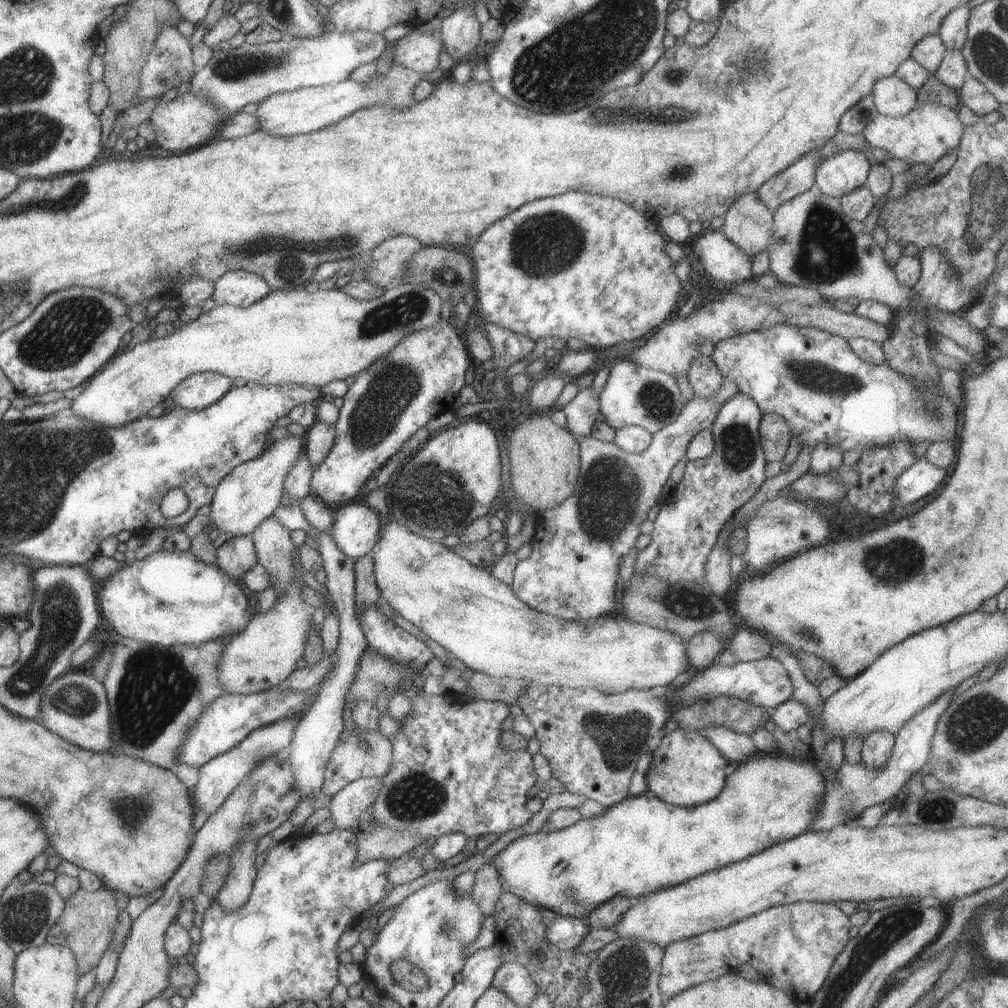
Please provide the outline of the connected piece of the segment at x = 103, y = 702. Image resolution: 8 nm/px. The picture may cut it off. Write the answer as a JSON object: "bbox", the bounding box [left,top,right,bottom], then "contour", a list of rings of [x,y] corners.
{"bbox":[37,670,112,752],"contour":[[[80,670],[58,676],[46,688],[42,694],[40,718],[37,722],[84,750],[105,752],[112,748],[112,716],[104,684]]]}

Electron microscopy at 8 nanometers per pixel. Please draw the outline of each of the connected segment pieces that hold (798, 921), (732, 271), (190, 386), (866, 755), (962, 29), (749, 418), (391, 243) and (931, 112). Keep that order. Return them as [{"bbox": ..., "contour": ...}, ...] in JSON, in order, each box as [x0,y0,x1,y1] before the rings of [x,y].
[{"bbox":[659,902,851,1004],"contour":[[[796,902],[768,908],[726,928],[672,942],[664,949],[661,963],[659,988],[663,1000],[668,1001],[686,988],[692,988],[706,980],[716,980],[728,972],[737,973],[742,964],[749,964],[757,970],[762,980],[782,990],[798,1004],[810,1003],[816,992],[824,985],[835,959],[851,940],[848,936],[850,928],[850,918],[840,910],[838,903]]]},{"bbox":[688,229,753,287],"contour":[[[708,229],[704,230],[702,234],[696,236],[698,240],[694,242],[693,249],[688,253],[692,259],[698,259],[704,269],[706,277],[715,281],[721,282],[727,286],[733,287],[737,283],[743,283],[750,279],[753,279],[752,264],[753,259],[750,258],[744,250],[737,248],[732,240],[728,240],[726,236],[720,230]]]},{"bbox":[170,372,233,410],"contour":[[[202,372],[184,378],[170,398],[176,407],[203,410],[215,404],[225,393],[232,389],[233,379],[214,372]]]},{"bbox":[861,730,895,768],"contour":[[[874,730],[863,739],[863,748],[861,751],[862,763],[869,768],[884,768],[892,756],[892,750],[895,746],[895,735],[888,730]]]},{"bbox":[938,5,970,50],"contour":[[[967,5],[952,10],[940,26],[938,35],[949,50],[962,49],[966,43],[970,8]]]},{"bbox":[635,392,767,586],"contour":[[[742,392],[726,401],[714,425],[710,429],[714,434],[714,453],[712,456],[696,461],[688,461],[684,478],[675,487],[671,497],[660,504],[660,512],[654,521],[654,530],[650,534],[652,542],[644,550],[639,550],[635,569],[640,574],[652,574],[660,580],[670,583],[680,581],[696,582],[704,586],[704,566],[712,548],[717,544],[718,534],[726,522],[732,520],[735,513],[751,500],[767,480],[765,476],[766,460],[759,438],[759,425],[763,413],[758,404]]]},{"bbox":[366,235,422,289],"contour":[[[397,235],[380,242],[372,250],[370,266],[366,270],[366,280],[387,289],[399,283],[406,272],[408,260],[422,248],[422,244],[409,235]]]},{"bbox":[863,102,964,167],"contour":[[[917,102],[916,106],[899,118],[891,118],[878,114],[870,124],[864,128],[863,136],[870,150],[884,150],[910,166],[925,164],[932,167],[944,154],[960,145],[964,125],[958,118],[958,109],[947,108],[940,104],[928,104]]]}]

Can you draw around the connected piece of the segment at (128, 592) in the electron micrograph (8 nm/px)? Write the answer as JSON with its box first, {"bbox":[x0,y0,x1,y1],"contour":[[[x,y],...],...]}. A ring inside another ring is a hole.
{"bbox":[97,551,252,646],"contour":[[[191,551],[154,552],[142,560],[136,560],[118,572],[107,574],[105,584],[97,586],[99,608],[104,618],[118,633],[118,637],[130,638],[159,646],[202,646],[212,640],[236,636],[244,632],[252,620],[249,593],[242,584],[230,578],[220,566],[205,564],[194,557]]]}

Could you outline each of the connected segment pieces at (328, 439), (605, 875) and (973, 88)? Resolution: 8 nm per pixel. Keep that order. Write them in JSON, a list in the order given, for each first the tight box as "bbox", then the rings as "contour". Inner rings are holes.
[{"bbox":[304,421,336,469],"contour":[[[317,421],[312,428],[306,430],[304,436],[305,454],[314,469],[327,459],[336,444],[335,437],[335,424]]]},{"bbox":[491,753,826,920],"contour":[[[757,753],[755,756],[750,757],[749,760],[738,765],[735,772],[726,778],[726,785],[722,788],[722,792],[718,794],[717,798],[710,800],[710,802],[687,808],[669,804],[657,797],[647,798],[645,794],[642,794],[640,797],[629,795],[619,804],[608,807],[602,816],[594,816],[594,818],[590,819],[583,818],[570,827],[550,833],[539,831],[536,834],[524,835],[508,844],[501,852],[498,852],[491,862],[505,883],[502,886],[504,892],[514,894],[514,896],[518,896],[521,900],[526,900],[528,904],[537,906],[540,910],[547,908],[556,913],[556,915],[572,916],[587,920],[596,908],[599,908],[608,900],[612,900],[614,896],[626,896],[636,900],[640,896],[650,894],[650,892],[658,892],[658,890],[665,890],[666,888],[676,886],[676,884],[683,884],[686,880],[701,876],[706,872],[710,872],[710,870],[723,868],[728,866],[728,864],[732,864],[732,862],[744,860],[744,858],[759,854],[769,847],[801,836],[804,832],[810,831],[810,828],[816,824],[816,816],[820,814],[820,806],[824,802],[824,796],[826,796],[825,778],[817,768],[816,761],[813,758],[801,760],[781,753]]]},{"bbox":[959,73,1001,117],"contour":[[[969,73],[964,78],[964,85],[960,88],[959,96],[962,105],[967,106],[980,117],[994,112],[1000,108],[1001,101],[996,100],[992,94],[974,76]]]}]

